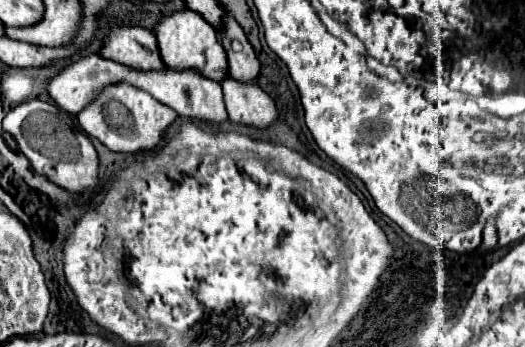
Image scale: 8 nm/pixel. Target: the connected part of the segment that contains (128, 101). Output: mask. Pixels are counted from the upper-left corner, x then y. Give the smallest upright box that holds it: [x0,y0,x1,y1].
[77,84,177,154]

